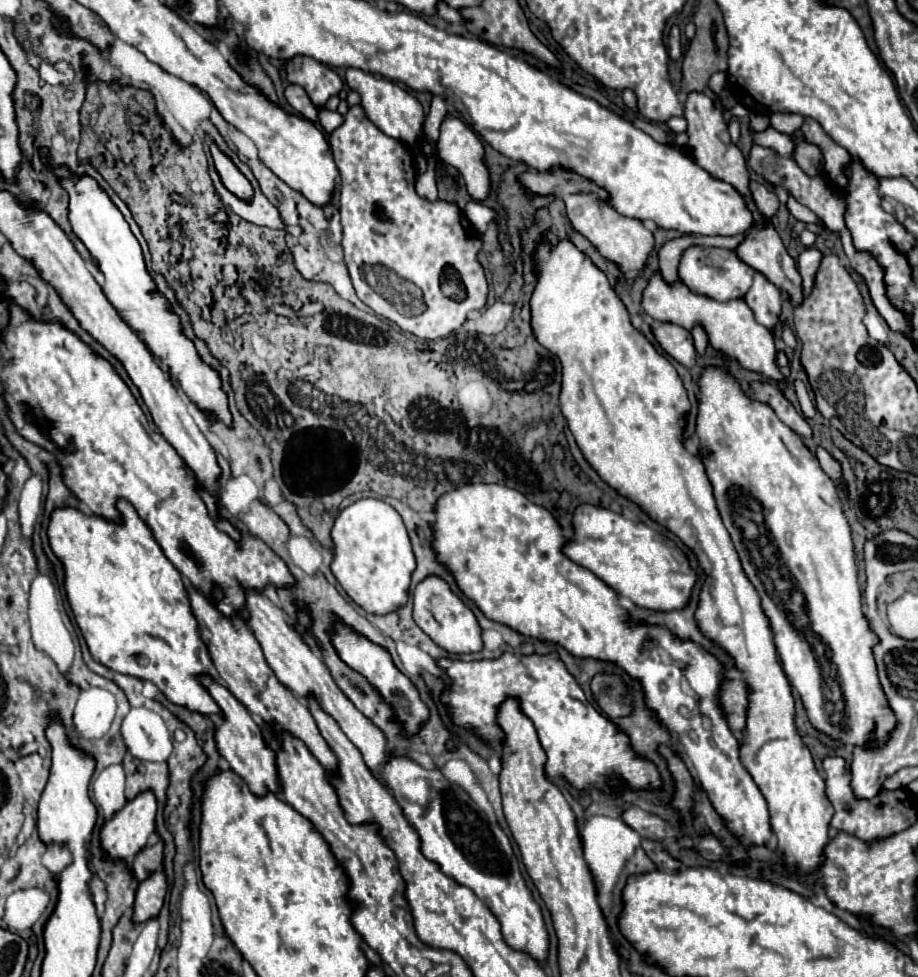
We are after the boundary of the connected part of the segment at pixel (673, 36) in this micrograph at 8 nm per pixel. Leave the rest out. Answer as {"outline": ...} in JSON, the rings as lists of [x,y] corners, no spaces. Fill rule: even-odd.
{"outline":[[[676,26],[670,30],[670,38],[668,38],[668,52],[670,52],[670,60],[680,60],[680,58],[682,58],[680,30],[678,30]]]}

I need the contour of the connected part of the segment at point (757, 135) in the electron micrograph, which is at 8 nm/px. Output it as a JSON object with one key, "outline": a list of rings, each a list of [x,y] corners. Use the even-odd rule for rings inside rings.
{"outline":[[[768,126],[768,128],[762,130],[762,132],[754,132],[754,130],[750,130],[750,134],[752,134],[754,144],[772,148],[774,152],[778,152],[778,154],[784,156],[784,158],[792,158],[792,156],[794,156],[796,142],[792,140],[792,136],[782,134],[782,132],[778,132],[778,130],[774,130],[772,126]]]}

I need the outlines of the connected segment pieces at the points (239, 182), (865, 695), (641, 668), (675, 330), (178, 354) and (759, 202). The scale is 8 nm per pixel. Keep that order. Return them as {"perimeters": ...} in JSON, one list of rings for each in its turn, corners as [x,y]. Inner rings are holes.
{"perimeters":[[[[210,144],[210,150],[212,150],[212,156],[214,156],[214,164],[216,164],[216,170],[224,182],[224,186],[234,192],[236,196],[244,198],[244,200],[250,200],[252,198],[252,186],[250,182],[240,174],[240,170],[232,164],[232,160],[228,156],[224,156],[216,144]]],[[[720,366],[704,368],[700,378],[698,378],[698,390],[700,390],[700,400],[698,400],[698,414],[696,414],[696,428],[694,428],[694,434],[698,436],[698,450],[700,450],[698,456],[706,468],[708,480],[714,488],[714,500],[716,500],[720,518],[722,518],[726,530],[730,532],[730,538],[732,538],[734,548],[736,548],[740,562],[742,562],[742,570],[760,594],[764,614],[770,620],[770,628],[774,632],[774,642],[776,642],[778,654],[782,658],[782,668],[784,668],[790,684],[802,696],[802,702],[806,706],[806,712],[808,712],[812,726],[816,726],[818,730],[826,732],[828,736],[832,736],[836,740],[842,740],[846,744],[860,744],[860,746],[864,746],[868,742],[868,738],[872,736],[872,732],[876,728],[874,736],[884,742],[884,738],[888,736],[888,732],[892,730],[896,720],[892,718],[892,710],[888,710],[888,702],[884,702],[884,692],[880,690],[880,682],[876,676],[876,662],[872,658],[872,646],[876,644],[876,634],[872,634],[872,630],[868,630],[868,622],[866,622],[864,612],[862,612],[862,594],[858,588],[858,570],[856,570],[856,560],[854,560],[852,534],[850,534],[850,526],[846,522],[846,516],[840,508],[836,484],[820,468],[820,464],[816,462],[816,456],[802,444],[800,436],[792,428],[788,428],[782,420],[778,420],[776,412],[768,404],[762,404],[762,402],[750,398],[742,390],[740,382],[728,370],[720,368]]],[[[468,484],[460,490],[452,490],[452,494],[444,494],[444,498],[440,498],[432,530],[438,560],[450,568],[458,588],[476,602],[486,618],[506,624],[524,636],[554,642],[576,658],[612,662],[632,680],[638,680],[644,690],[646,706],[654,712],[656,722],[666,732],[678,734],[692,772],[700,780],[718,814],[724,818],[726,826],[744,846],[768,842],[772,830],[766,798],[740,762],[740,742],[734,738],[720,704],[724,664],[714,654],[694,640],[684,640],[672,634],[666,626],[632,620],[628,610],[620,604],[616,590],[562,552],[566,538],[562,536],[558,520],[544,506],[532,504],[518,490],[496,484]]],[[[654,322],[652,334],[656,342],[682,366],[690,368],[696,362],[696,350],[692,344],[692,336],[688,330],[672,324],[672,322]]],[[[56,170],[56,176],[60,176],[60,182],[64,182],[64,188],[70,196],[68,218],[72,222],[72,230],[96,258],[100,272],[104,272],[104,294],[108,296],[108,300],[116,306],[122,318],[140,334],[148,348],[162,360],[162,364],[168,366],[172,378],[176,378],[186,396],[200,410],[214,412],[222,422],[230,424],[228,402],[226,394],[220,388],[218,374],[200,360],[198,352],[194,350],[194,344],[182,334],[178,316],[166,306],[166,300],[156,292],[154,282],[146,270],[140,244],[130,232],[130,226],[122,218],[120,210],[110,202],[106,192],[100,190],[96,180],[88,176],[74,180],[68,170]]],[[[750,182],[750,190],[752,190],[752,198],[754,198],[760,214],[764,214],[766,218],[776,214],[776,210],[778,210],[778,196],[772,192],[772,188],[768,184]]]]}

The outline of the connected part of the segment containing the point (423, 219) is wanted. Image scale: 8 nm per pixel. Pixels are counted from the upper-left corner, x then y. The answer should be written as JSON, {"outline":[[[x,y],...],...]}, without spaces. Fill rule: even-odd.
{"outline":[[[352,106],[344,116],[344,124],[332,132],[332,156],[342,174],[340,218],[344,230],[344,260],[350,270],[350,278],[358,298],[368,304],[376,314],[398,324],[404,332],[428,340],[444,338],[452,330],[460,328],[450,324],[456,324],[462,312],[466,320],[466,314],[470,310],[484,308],[488,284],[484,278],[484,270],[476,260],[476,254],[482,246],[480,234],[470,226],[470,222],[456,204],[440,200],[428,202],[416,194],[416,170],[408,146],[396,142],[394,138],[388,138],[364,114],[360,106]],[[376,202],[382,206],[382,216],[374,214]],[[368,264],[386,266],[388,270],[394,270],[400,278],[414,282],[420,288],[418,290],[416,286],[408,286],[406,290],[402,290],[402,300],[408,302],[418,316],[400,314],[392,308],[388,300],[372,290],[372,286],[364,278],[364,266]],[[448,270],[454,270],[458,274],[458,282],[462,284],[466,298],[454,300],[442,292],[440,278],[444,278]]]}

